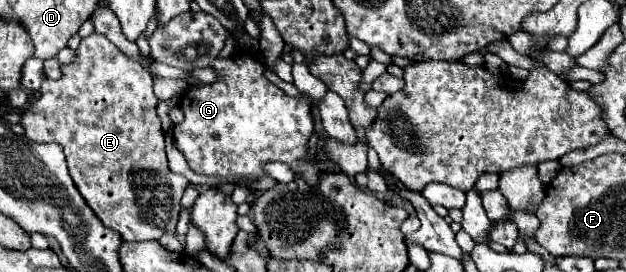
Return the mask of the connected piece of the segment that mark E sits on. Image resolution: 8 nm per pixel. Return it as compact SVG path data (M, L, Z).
M102 34L82 38L78 60L62 66L62 72L64 76L60 80L42 82L40 98L24 112L22 124L26 128L26 136L34 142L56 142L64 148L68 170L78 192L102 224L120 232L124 240L158 240L162 234L174 234L180 214L180 200L188 180L174 174L168 166L164 132L160 128L160 118L156 116L158 98L152 90L152 76Z

